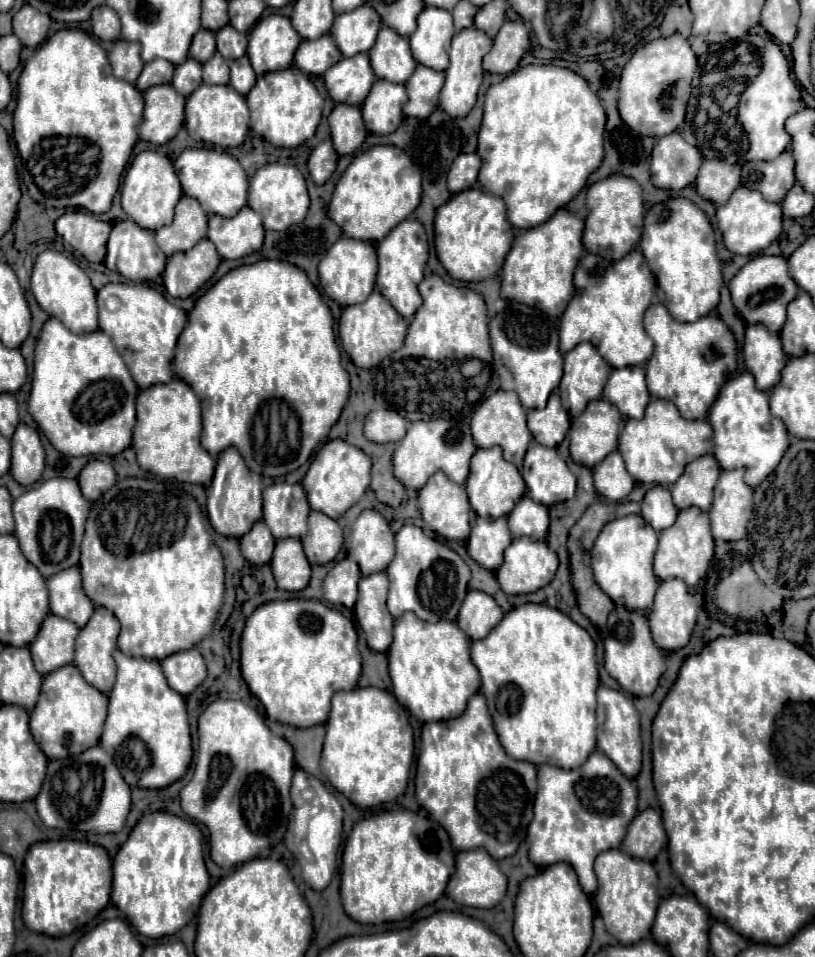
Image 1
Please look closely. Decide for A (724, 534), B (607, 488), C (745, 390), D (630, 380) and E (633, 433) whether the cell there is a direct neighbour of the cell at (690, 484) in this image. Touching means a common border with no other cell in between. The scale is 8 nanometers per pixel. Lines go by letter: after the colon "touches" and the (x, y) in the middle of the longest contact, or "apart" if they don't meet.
A: touches (713, 490)
B: apart
C: touches (717, 461)
D: apart
E: touches (687, 464)

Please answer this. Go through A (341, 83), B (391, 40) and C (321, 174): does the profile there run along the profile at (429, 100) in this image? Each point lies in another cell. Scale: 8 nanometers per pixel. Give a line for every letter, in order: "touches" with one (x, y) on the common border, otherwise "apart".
A: apart
B: touches (411, 74)
C: apart

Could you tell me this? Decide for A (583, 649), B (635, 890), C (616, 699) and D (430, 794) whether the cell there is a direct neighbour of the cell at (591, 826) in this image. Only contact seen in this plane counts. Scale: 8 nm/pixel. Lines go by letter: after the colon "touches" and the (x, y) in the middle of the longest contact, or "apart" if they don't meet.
A: touches (578, 765)
B: touches (593, 867)
C: touches (614, 764)
D: touches (533, 803)

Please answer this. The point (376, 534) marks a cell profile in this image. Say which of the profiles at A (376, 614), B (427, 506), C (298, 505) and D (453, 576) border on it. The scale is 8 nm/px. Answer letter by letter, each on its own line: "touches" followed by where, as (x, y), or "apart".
A: touches (373, 572)
B: apart
C: apart
D: touches (394, 551)

